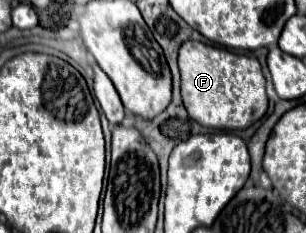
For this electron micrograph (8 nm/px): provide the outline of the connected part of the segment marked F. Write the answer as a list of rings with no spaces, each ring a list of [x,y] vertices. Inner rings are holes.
[[[185,41],[179,49],[179,71],[183,103],[191,119],[203,127],[223,131],[247,129],[267,113],[265,77],[253,55],[233,53],[201,41]]]

